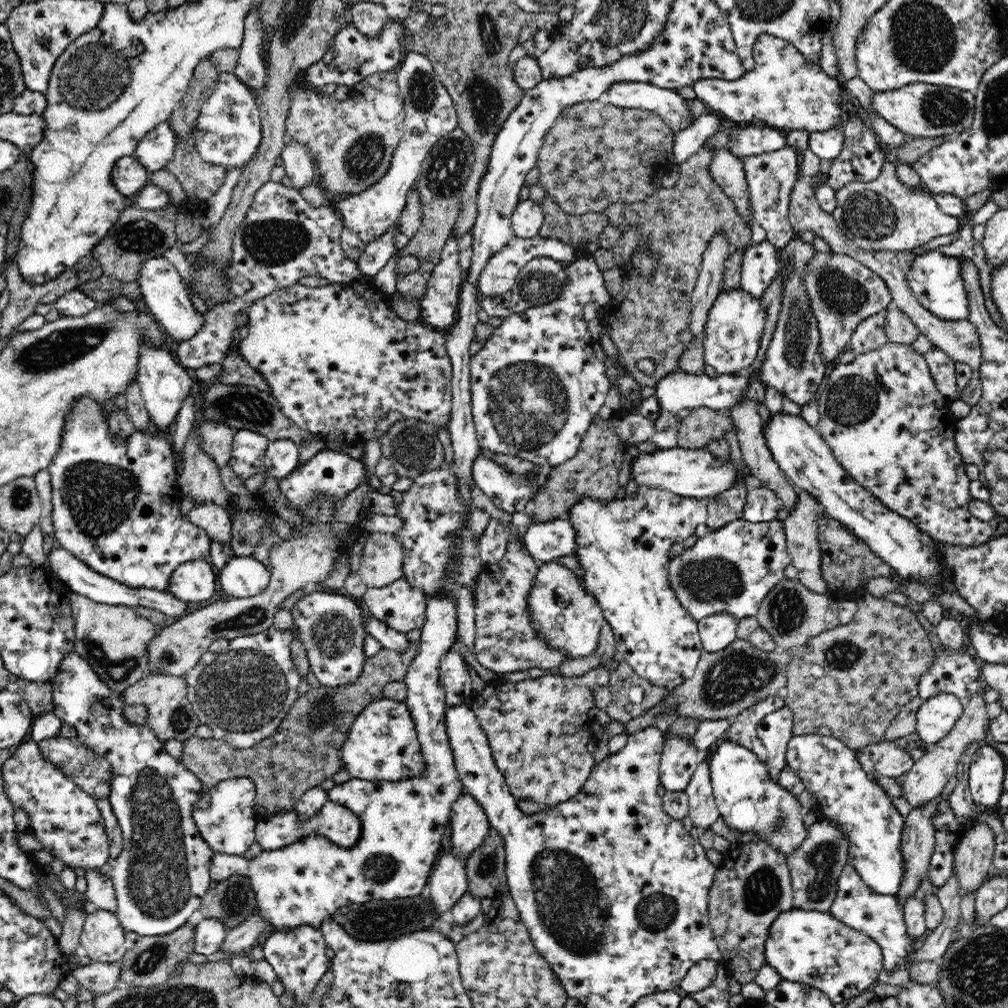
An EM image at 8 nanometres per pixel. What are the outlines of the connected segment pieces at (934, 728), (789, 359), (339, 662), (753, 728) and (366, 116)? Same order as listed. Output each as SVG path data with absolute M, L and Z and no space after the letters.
M940 694L923 702L916 712L919 738L933 746L943 739L963 712L964 701L952 694Z
M796 240L789 242L781 251L779 250L779 260L786 262L791 256L793 271L785 282L780 316L768 347L766 360L762 363L759 372L765 387L771 386L779 390L786 398L800 407L814 398L816 389L820 386L820 380L824 380L826 368L830 367L824 365L819 353L820 331L818 331L818 323L810 309L810 301L808 301L808 295L802 283L806 264L808 260L812 260L814 252L812 243Z
M309 589L307 595L293 608L295 635L307 648L308 660L312 672L320 684L330 688L348 684L360 676L366 656L364 639L367 637L363 626L365 608L355 603L346 594L333 592L315 592Z
M778 696L768 697L750 709L743 710L733 718L727 730L728 740L752 751L761 761L767 762L768 751L764 743L758 738L757 728L759 722L774 710L784 706L783 700Z
M394 69L366 77L355 87L354 96L342 104L330 95L306 90L298 82L291 94L287 134L308 147L332 194L358 194L388 172L405 126L403 96Z

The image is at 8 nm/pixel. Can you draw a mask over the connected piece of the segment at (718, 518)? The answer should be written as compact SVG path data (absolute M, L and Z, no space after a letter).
M741 482L709 500L706 522L709 530L719 529L726 523L741 518L747 491Z

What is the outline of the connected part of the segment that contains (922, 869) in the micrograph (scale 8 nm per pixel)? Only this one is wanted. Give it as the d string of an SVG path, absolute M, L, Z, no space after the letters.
M920 806L913 807L905 816L901 842L905 873L902 886L896 894L902 905L908 896L919 892L918 884L926 876L926 870L929 870L936 842L932 819L932 816L924 815Z

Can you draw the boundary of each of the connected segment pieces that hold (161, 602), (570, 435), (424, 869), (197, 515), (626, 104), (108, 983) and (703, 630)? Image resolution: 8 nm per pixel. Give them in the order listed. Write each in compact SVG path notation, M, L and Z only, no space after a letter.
M54 546L47 554L46 568L52 574L56 574L57 579L71 592L88 598L96 603L108 605L123 605L135 608L136 606L148 607L158 612L163 612L168 618L180 618L186 616L195 609L193 604L184 603L177 600L174 596L165 591L158 591L146 588L129 588L124 584L116 583L116 580L108 579L107 576L100 575L98 572L89 568L80 558L73 556L65 548Z
M589 254L576 258L576 260L562 261L562 265L564 265L564 273L566 273L566 276L564 276L566 277L566 282L562 284L560 294L556 296L556 299L548 302L548 304L526 308L522 312L506 316L498 327L492 329L490 337L483 342L482 349L474 356L471 356L470 362L471 411L474 417L476 439L479 440L480 448L491 453L518 457L524 461L530 461L532 464L541 465L545 469L558 466L564 461L570 460L578 452L583 436L586 434L592 418L602 408L611 385L610 375L607 373L608 358L605 356L602 345L598 342L599 340L594 339L590 331L588 331L588 321L584 319L583 311L588 302L597 302L602 308L611 303L612 298L604 287L604 279L602 279L603 270L599 267L599 264L596 264L594 257Z
M446 596L435 597L434 600L430 600L427 602L427 608L425 612L426 621L422 626L422 636L419 640L419 651L418 654L414 657L414 660L410 663L408 672L405 676L405 684L407 687L407 698L405 699L405 703L411 712L412 718L414 719L415 729L417 732L418 740L421 744L421 751L425 760L425 771L421 777L399 780L399 781L369 781L369 780L360 780L356 778L351 778L349 781L344 782L343 784L335 785L331 790L327 792L329 795L329 800L337 802L338 804L344 805L346 808L349 808L354 814L359 816L362 825L362 836L359 841L349 849L338 848L340 852L332 852L330 848L326 848L326 838L318 838L318 836L309 835L304 839L294 842L292 844L288 844L288 846L284 846L282 848L278 848L276 850L270 851L262 851L255 859L246 860L241 856L230 856L222 853L213 853L210 856L210 860L208 860L208 870L210 873L210 878L212 882L220 880L224 880L228 878L228 876L232 876L234 874L245 874L251 882L253 891L255 892L255 900L256 905L263 917L266 921L270 922L272 926L275 928L282 928L284 926L296 927L300 926L300 924L311 924L314 928L320 928L322 922L324 920L328 920L331 918L340 906L348 906L348 905L359 905L364 904L366 902L370 902L370 900L392 900L397 898L408 898L410 896L418 896L418 894L423 894L427 890L427 882L429 876L431 875L432 869L434 868L434 862L436 862L436 856L441 852L442 849L442 836L449 824L449 820L452 812L452 804L454 800L456 800L463 792L463 782L460 780L457 768L455 767L455 760L453 757L453 750L451 747L451 743L449 742L449 736L447 735L446 730L446 718L444 716L444 712L446 712L447 703L445 702L445 691L444 688L440 685L440 681L438 680L438 668L440 668L440 658L446 654L446 652L453 650L452 642L454 642L454 638L457 636L457 621L456 621L456 607L454 607L454 603L451 602L450 598Z
M196 502L187 516L196 526L204 529L212 541L230 546L232 525L230 514L223 506L216 502Z
M618 82L608 88L606 96L613 106L656 113L675 133L692 124L685 99L674 89L644 82Z
M123 959L116 962L94 961L88 966L70 970L79 985L91 990L94 995L102 995L114 990L120 984Z
M716 612L699 621L699 634L704 652L717 652L738 639L738 619L727 612Z

